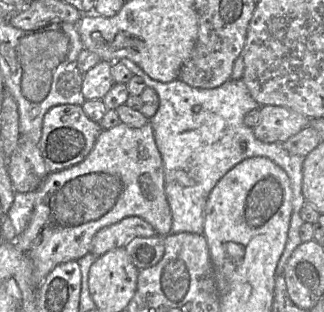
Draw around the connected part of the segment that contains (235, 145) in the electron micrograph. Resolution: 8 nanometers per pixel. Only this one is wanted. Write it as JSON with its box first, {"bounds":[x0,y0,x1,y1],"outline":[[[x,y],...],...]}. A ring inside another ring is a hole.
{"bounds":[120,58,306,275],"outline":[[[123,58],[120,62],[133,75],[141,77],[159,97],[159,108],[149,121],[163,161],[165,195],[172,213],[172,234],[203,234],[205,206],[210,192],[231,168],[243,160],[266,157],[286,172],[293,191],[292,214],[287,241],[275,270],[283,275],[288,259],[302,243],[299,232],[304,223],[300,211],[306,202],[302,193],[305,157],[289,153],[283,148],[282,142],[265,143],[258,140],[253,128],[244,124],[245,115],[259,109],[261,105],[252,98],[242,79],[229,79],[219,87],[201,89],[191,87],[179,79],[163,83],[149,77],[130,59]]]}

